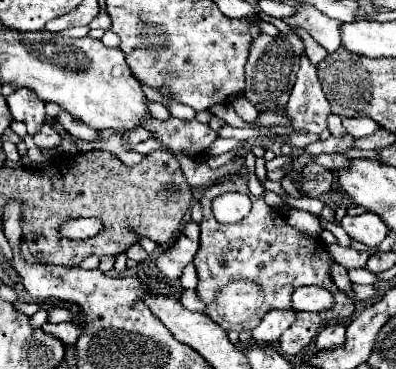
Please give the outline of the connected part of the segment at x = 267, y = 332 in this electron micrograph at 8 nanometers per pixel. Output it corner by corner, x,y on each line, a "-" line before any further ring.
270,311
262,319
262,323
252,331
252,339
256,343
268,343
274,345
280,341
282,333
294,323
294,313
292,311

